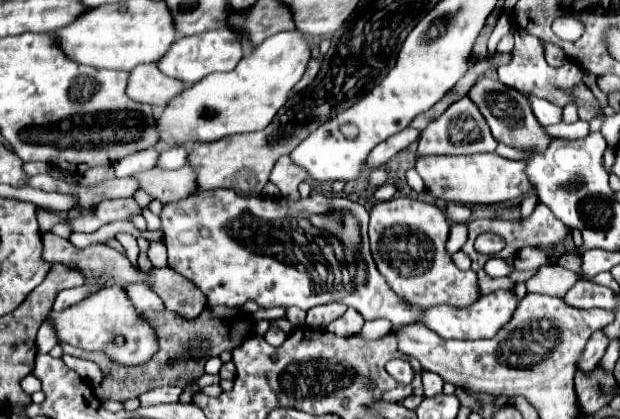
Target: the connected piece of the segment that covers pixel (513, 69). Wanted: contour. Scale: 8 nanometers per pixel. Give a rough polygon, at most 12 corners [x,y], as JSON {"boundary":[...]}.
{"boundary":[[514,32],[514,58],[497,69],[502,84],[578,118],[602,112],[582,68],[551,67],[538,38]]}

